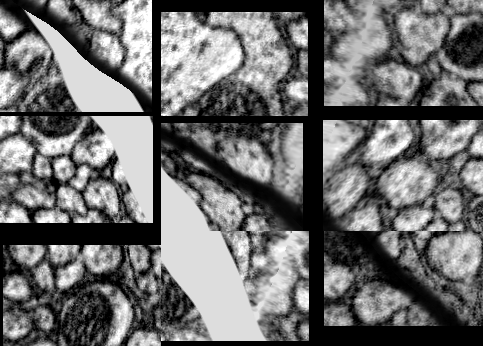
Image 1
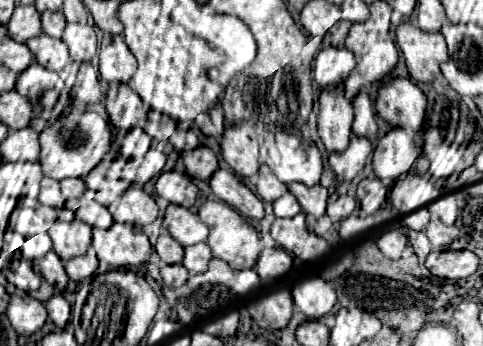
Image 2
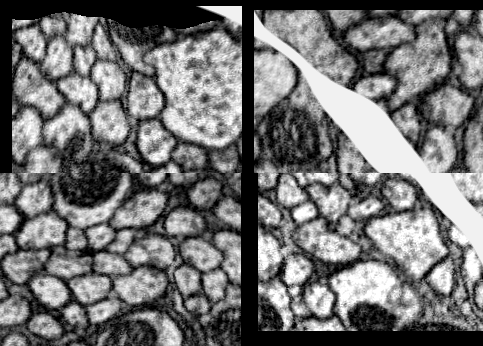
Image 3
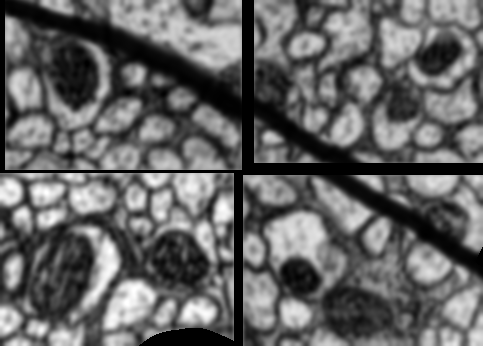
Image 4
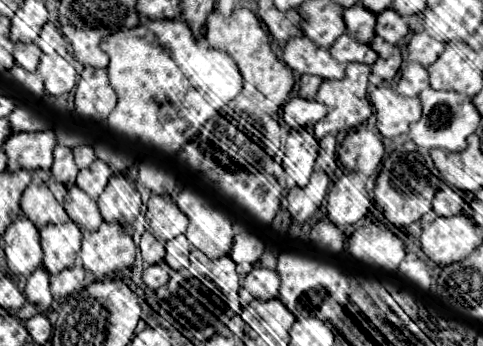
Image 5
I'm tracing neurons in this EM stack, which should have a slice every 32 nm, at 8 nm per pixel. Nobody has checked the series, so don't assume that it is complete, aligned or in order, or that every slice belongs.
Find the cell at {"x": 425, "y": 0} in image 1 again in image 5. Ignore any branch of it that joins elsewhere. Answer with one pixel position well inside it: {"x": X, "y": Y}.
{"x": 414, "y": 81}

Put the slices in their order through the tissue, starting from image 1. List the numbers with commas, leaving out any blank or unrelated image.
1, 3, 4, 2, 5

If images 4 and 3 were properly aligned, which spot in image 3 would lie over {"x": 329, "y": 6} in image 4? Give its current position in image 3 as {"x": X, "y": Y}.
{"x": 391, "y": 46}

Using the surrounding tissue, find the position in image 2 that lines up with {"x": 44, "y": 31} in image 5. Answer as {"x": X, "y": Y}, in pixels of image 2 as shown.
{"x": 67, "y": 2}

